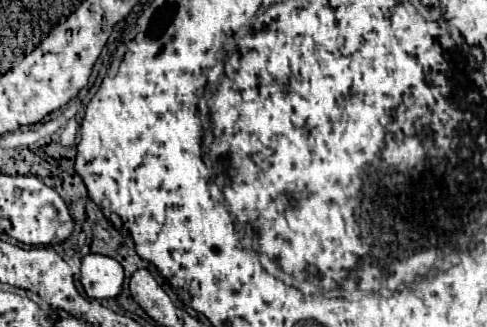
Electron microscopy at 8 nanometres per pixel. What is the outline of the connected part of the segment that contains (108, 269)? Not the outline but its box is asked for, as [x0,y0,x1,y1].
[80,255,124,299]

